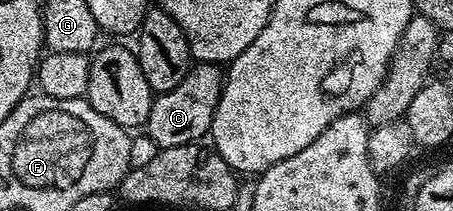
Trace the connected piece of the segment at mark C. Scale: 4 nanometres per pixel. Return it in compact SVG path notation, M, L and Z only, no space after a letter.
M200 63L192 67L191 73L184 78L181 86L173 86L173 90L158 93L152 99L145 125L146 136L153 138L159 149L202 141L210 133L224 79L224 73L214 64Z

